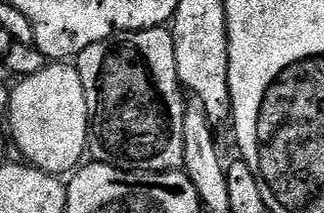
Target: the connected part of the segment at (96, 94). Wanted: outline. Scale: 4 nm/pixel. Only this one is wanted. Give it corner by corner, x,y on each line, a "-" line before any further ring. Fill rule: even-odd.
168,27
148,28
138,32
120,32
119,35
107,38
103,42
95,42
75,57
75,67
79,70
79,78
83,78
83,94
87,94
87,110
89,111
89,127
91,129
91,156
96,163
110,164
123,169
124,172
175,172
184,165
183,114
185,113
187,96
179,82
177,63
175,62
175,42
172,31

